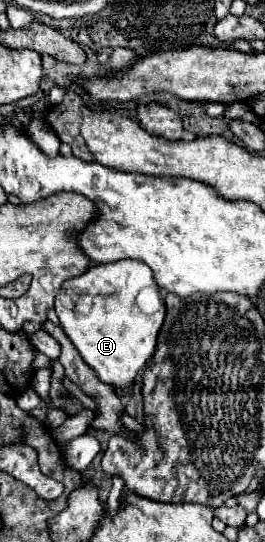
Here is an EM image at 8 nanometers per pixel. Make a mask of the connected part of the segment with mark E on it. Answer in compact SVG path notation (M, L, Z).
M142 260L114 262L114 294L90 294L96 290L110 290L110 282L102 268L98 270L98 286L94 286L92 274L96 272L86 272L86 282L84 276L66 280L56 294L54 310L62 330L78 348L84 362L98 374L98 378L112 386L128 386L136 374L146 368L154 354L156 336L164 322L164 306L154 314L144 314L136 306L136 296L142 288L156 288L152 270Z

